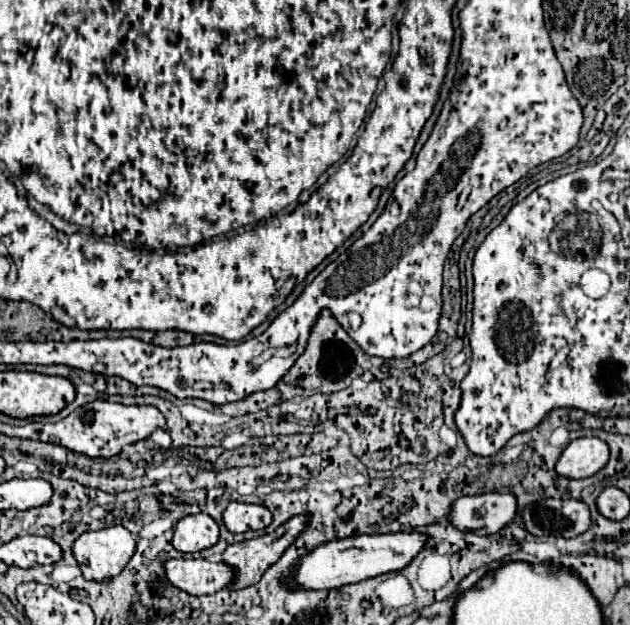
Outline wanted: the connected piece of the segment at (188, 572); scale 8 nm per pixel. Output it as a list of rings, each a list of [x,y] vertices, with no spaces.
[[[170,559],[164,563],[164,569],[170,583],[190,595],[216,593],[232,585],[236,579],[236,569],[222,561],[210,563],[206,559]]]

